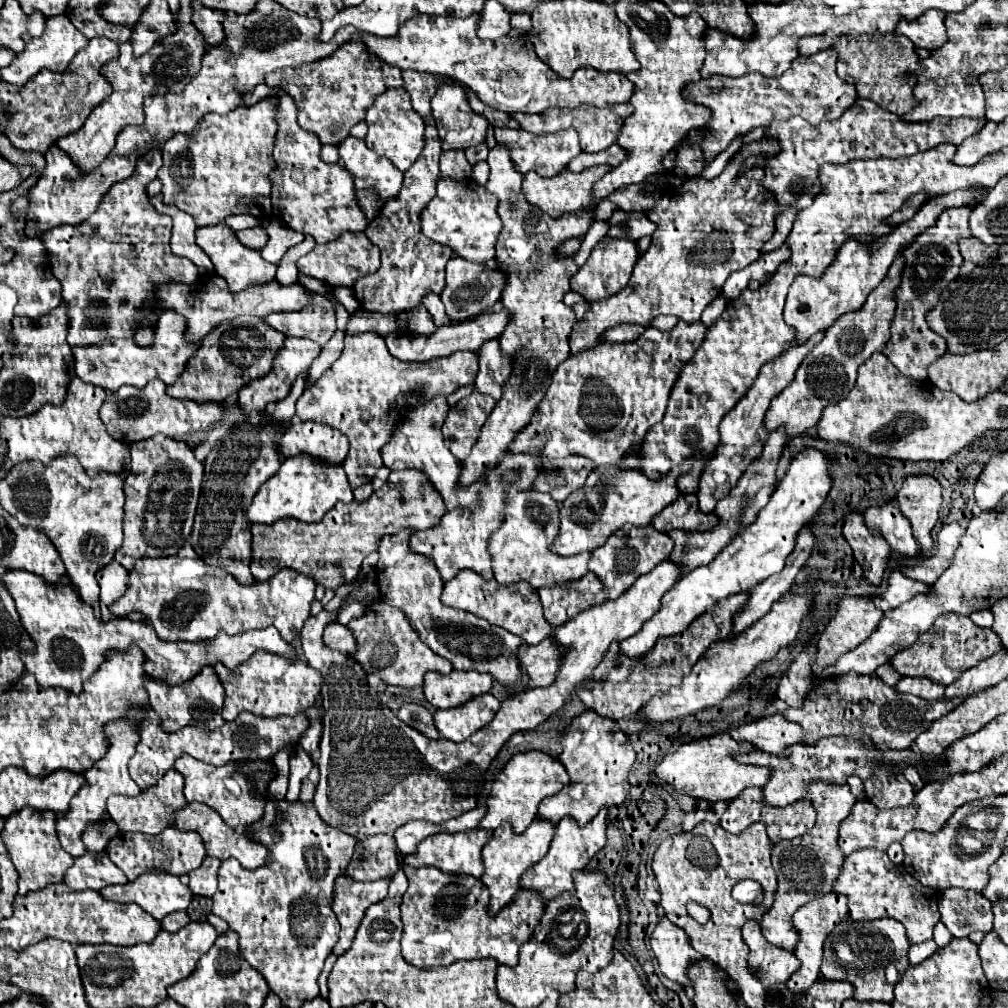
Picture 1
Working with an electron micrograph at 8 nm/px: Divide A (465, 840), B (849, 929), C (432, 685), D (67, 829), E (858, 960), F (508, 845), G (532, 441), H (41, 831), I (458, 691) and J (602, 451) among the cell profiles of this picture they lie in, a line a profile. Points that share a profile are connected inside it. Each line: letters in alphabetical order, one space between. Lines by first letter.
A
B E
C I
D
F
G J
H

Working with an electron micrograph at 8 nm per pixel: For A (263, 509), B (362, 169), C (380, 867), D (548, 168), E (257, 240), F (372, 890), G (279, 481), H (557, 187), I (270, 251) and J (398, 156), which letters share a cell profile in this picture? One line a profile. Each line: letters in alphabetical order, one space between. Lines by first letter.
A G
B
C
D
E
F
H
I
J

